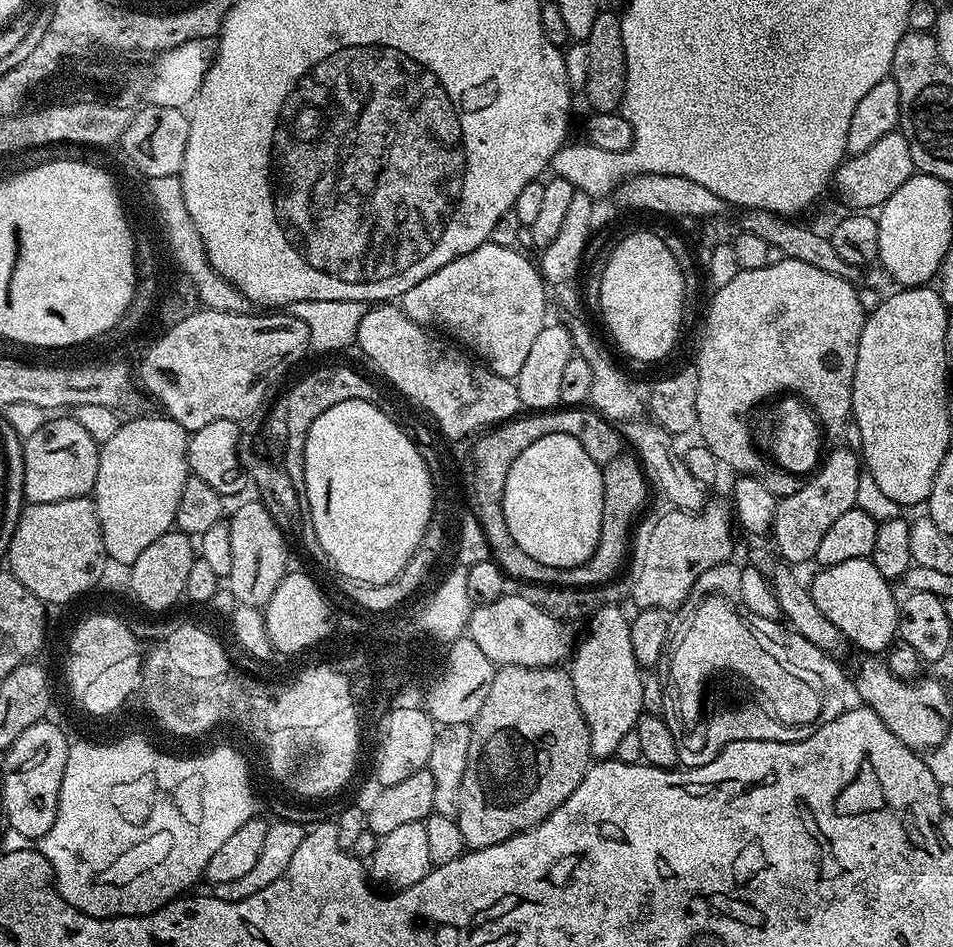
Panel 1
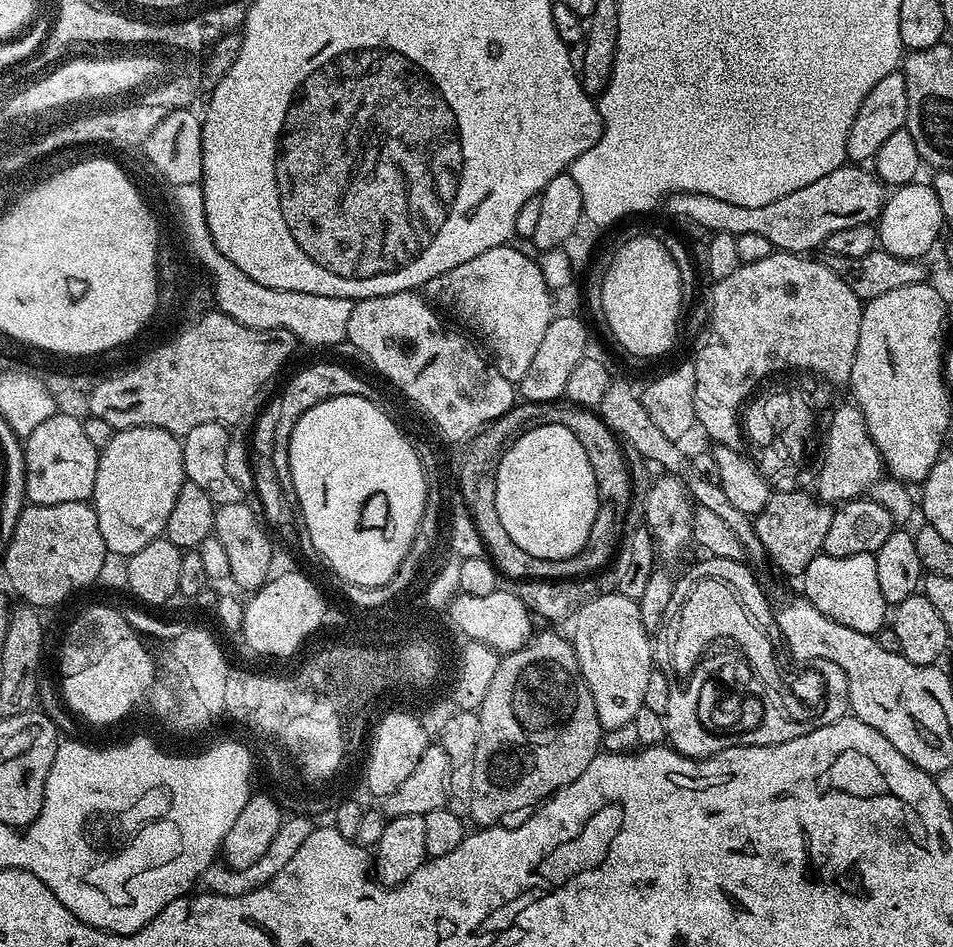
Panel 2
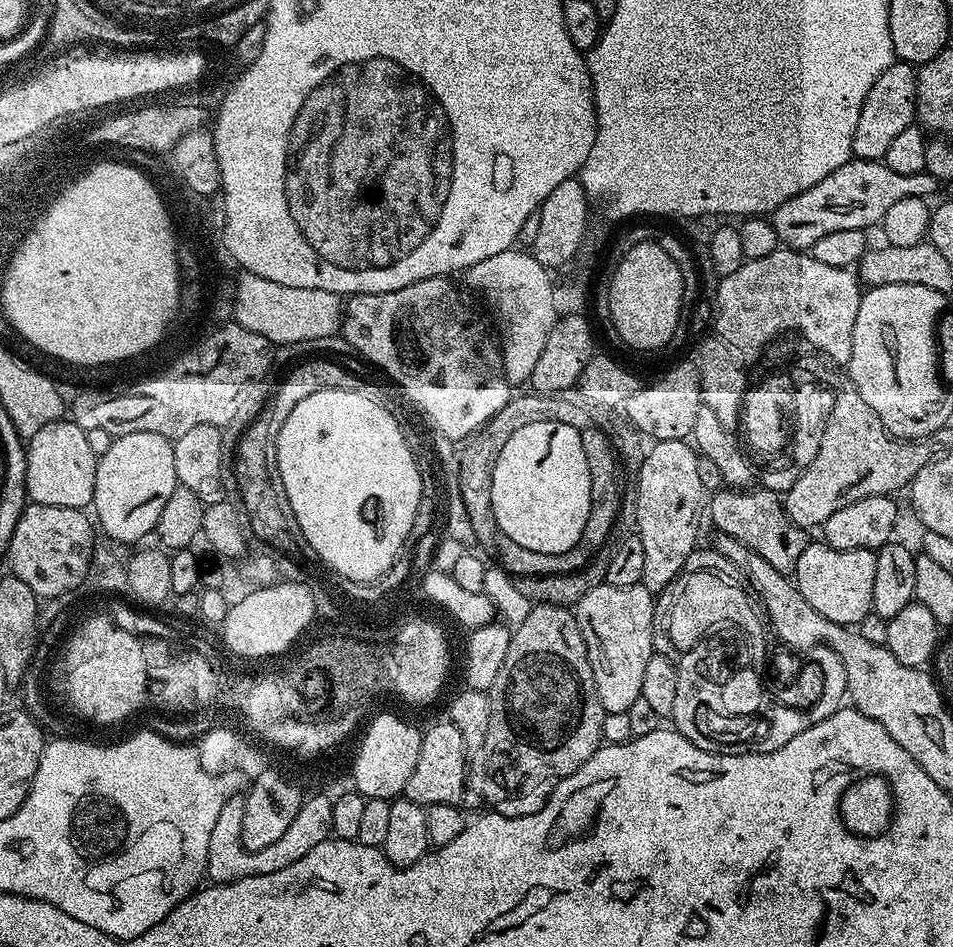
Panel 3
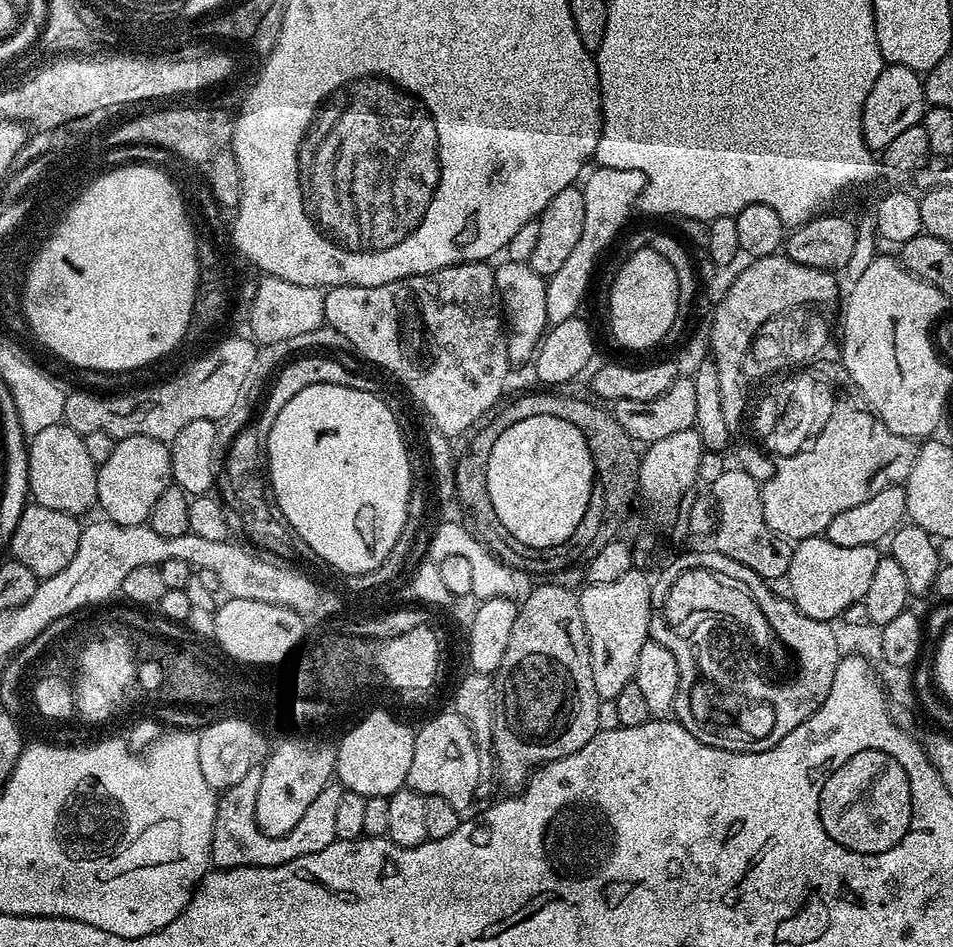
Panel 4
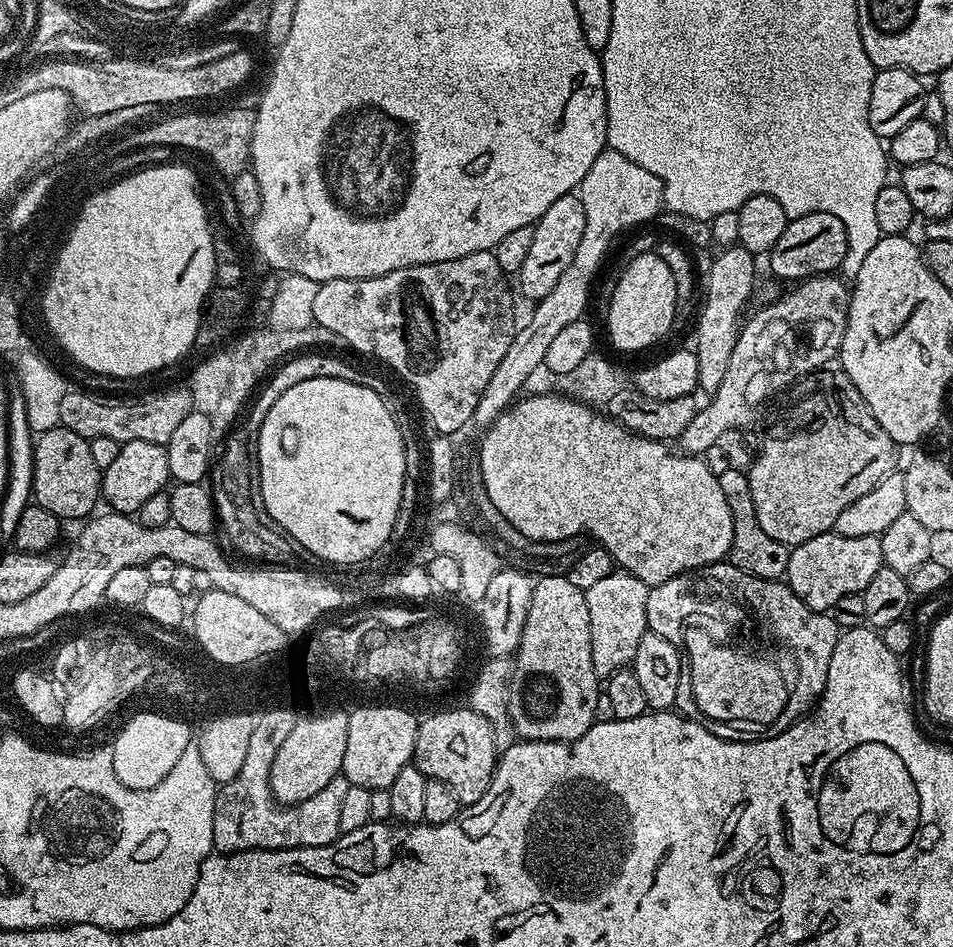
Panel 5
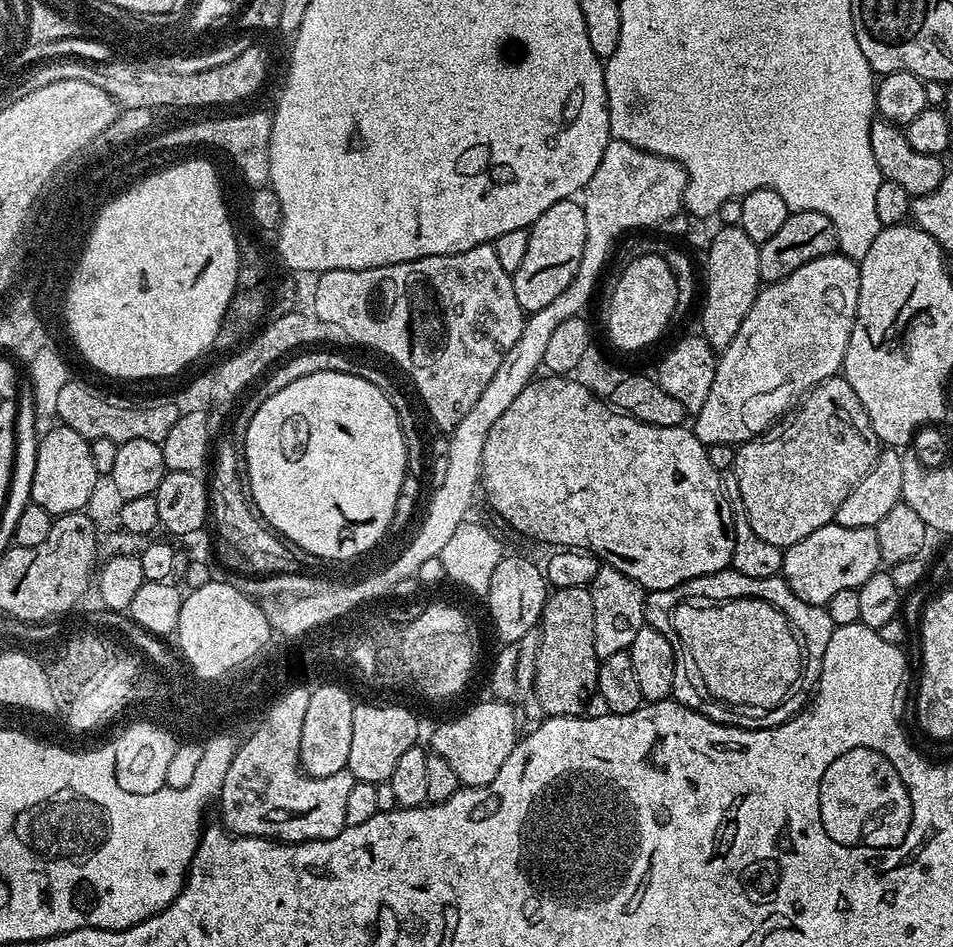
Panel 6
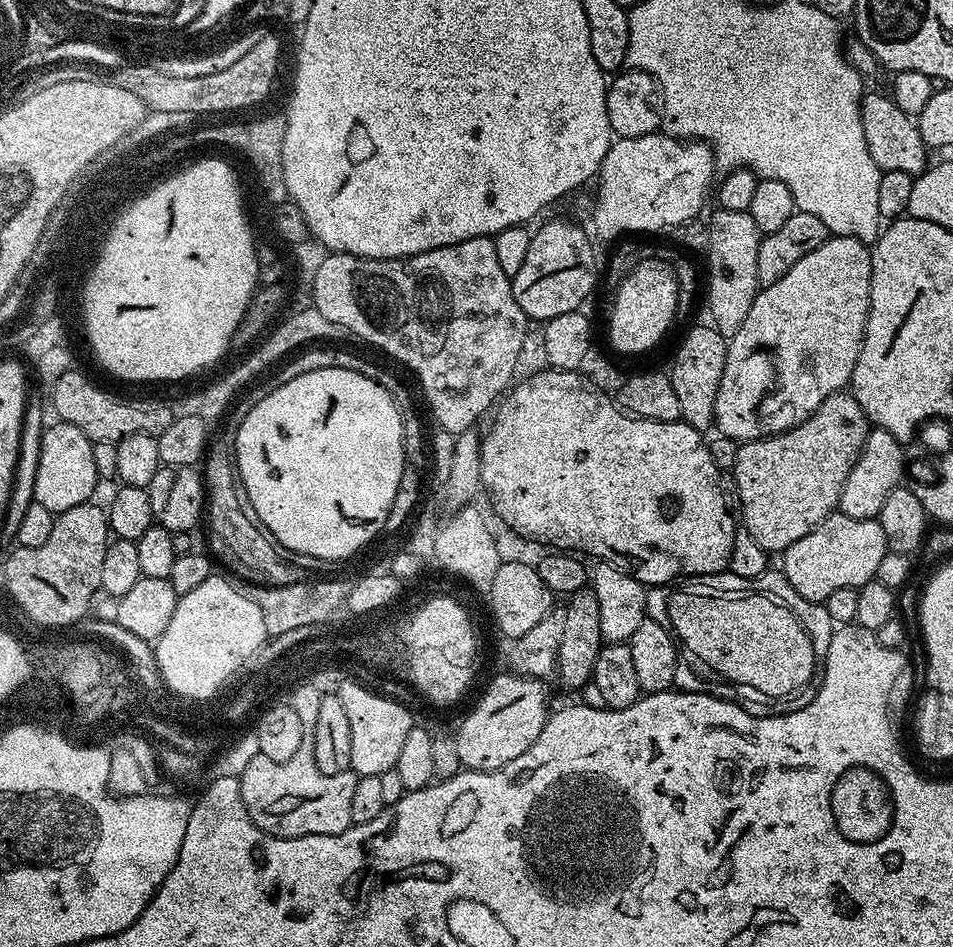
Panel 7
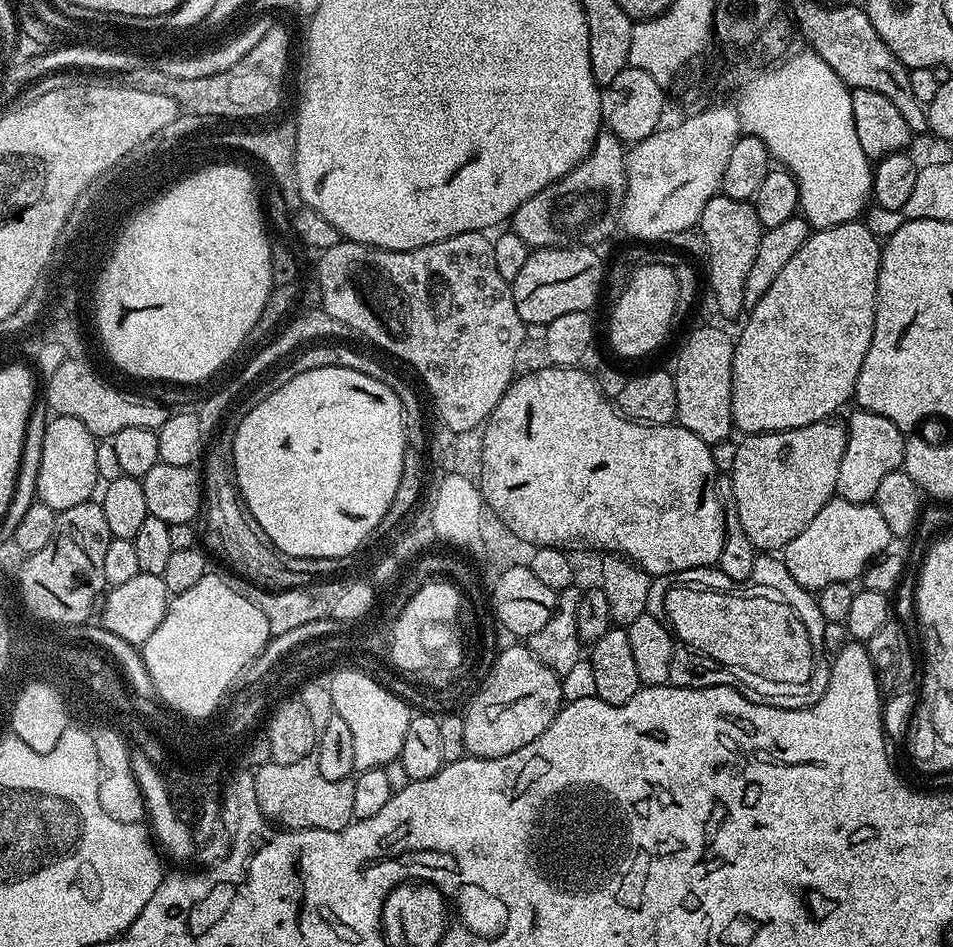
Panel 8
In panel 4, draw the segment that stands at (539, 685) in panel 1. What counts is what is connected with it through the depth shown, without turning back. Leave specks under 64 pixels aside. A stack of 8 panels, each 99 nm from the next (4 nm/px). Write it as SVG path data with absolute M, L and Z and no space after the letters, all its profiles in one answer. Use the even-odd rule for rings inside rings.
M550 582L536 587L524 600L521 599L514 620L513 633L506 646L502 666L494 674L496 686L496 721L492 735L492 752L500 780L508 790L516 790L527 781L537 766L558 758L566 758L600 731L598 706L600 695L594 690L594 670L590 666L590 642L582 620L580 599L577 593Z

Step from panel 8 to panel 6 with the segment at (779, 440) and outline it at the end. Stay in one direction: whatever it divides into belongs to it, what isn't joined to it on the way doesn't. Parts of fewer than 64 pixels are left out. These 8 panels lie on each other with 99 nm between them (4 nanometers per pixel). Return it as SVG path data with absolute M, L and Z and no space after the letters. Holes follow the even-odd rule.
M843 375L826 378L811 389L795 409L795 416L796 420L790 421L773 440L757 438L743 441L736 448L731 471L738 478L742 506L746 506L746 518L750 518L754 534L758 534L762 542L770 542L782 549L794 546L794 542L802 542L806 534L814 534L814 530L833 523L846 494L850 494L850 490L870 474L882 451L874 426L870 426L870 418L862 402L858 402L858 394L854 394L850 382Z

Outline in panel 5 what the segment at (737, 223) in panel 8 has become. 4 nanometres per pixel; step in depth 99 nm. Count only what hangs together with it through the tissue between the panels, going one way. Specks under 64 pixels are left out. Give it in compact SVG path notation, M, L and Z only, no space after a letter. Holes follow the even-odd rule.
M733 246L720 248L716 261L708 268L708 285L702 288L702 303L694 320L696 345L694 351L698 358L698 388L702 393L713 394L722 386L722 378L730 367L730 354L734 354L734 342L738 338L742 321L745 319L744 307L756 288L756 264L751 252Z

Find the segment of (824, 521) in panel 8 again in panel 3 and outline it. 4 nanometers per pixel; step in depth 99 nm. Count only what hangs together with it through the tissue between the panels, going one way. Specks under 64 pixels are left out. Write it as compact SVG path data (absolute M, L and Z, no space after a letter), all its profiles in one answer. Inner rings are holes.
M809 542L798 558L794 573L796 589L826 618L835 624L858 626L862 618L872 613L874 598L874 566L876 552L873 550L834 550L823 542Z

